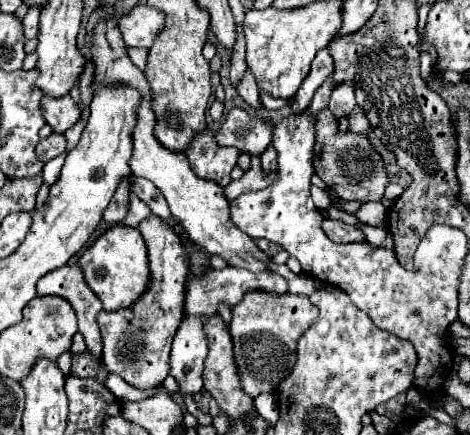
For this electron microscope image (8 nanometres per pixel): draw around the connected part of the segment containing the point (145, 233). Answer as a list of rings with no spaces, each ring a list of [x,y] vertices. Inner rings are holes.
[[[150,215],[142,221],[138,229],[148,247],[152,285],[132,309],[120,309],[112,313],[100,311],[98,325],[104,343],[104,363],[110,373],[120,375],[126,383],[134,387],[156,387],[168,375],[170,345],[176,335],[176,329],[184,319],[188,257],[176,231],[168,227],[160,217]]]

